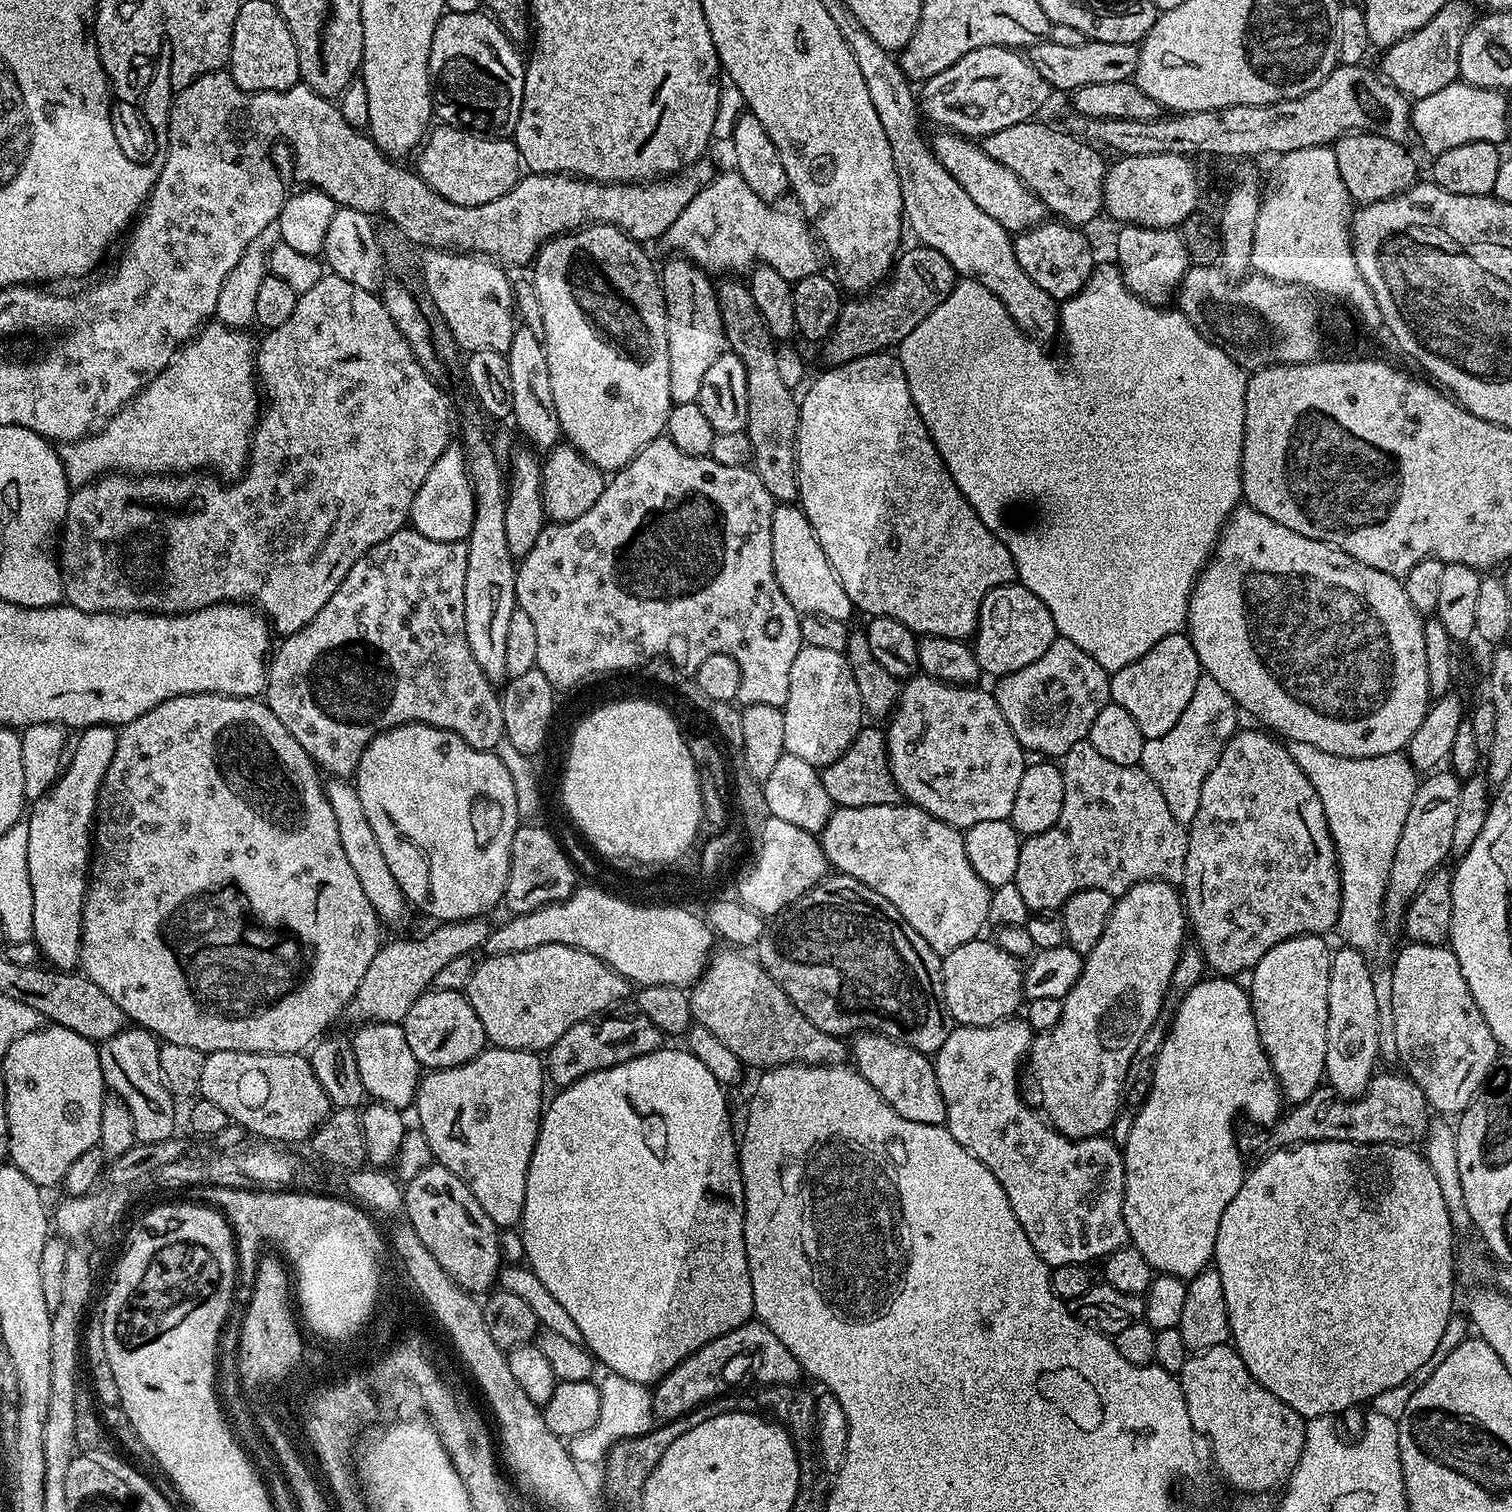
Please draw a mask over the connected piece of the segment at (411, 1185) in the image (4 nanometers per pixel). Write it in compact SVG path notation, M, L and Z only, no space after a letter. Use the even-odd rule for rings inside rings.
M434 1162L422 1170L418 1178L407 1181L402 1191L402 1212L408 1215L405 1216L407 1223L418 1234L422 1246L426 1246L426 1250L438 1258L442 1270L446 1270L448 1277L467 1292L487 1293L497 1283L502 1269L501 1229L497 1228L490 1214L478 1206L478 1198L470 1194L466 1182L462 1182L462 1178L458 1178L448 1168Z

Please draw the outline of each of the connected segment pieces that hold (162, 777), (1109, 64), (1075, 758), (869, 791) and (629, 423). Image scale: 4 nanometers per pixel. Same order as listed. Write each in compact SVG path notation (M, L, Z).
M203 692L193 696L175 696L158 706L154 710L146 710L134 722L123 725L119 729L114 746L114 758L110 758L110 766L104 775L104 781L100 792L96 796L96 818L94 821L94 847L90 857L90 875L88 877L88 897L84 900L82 910L82 934L80 935L80 962L79 967L83 975L88 977L102 994L107 994L113 1002L124 1012L125 1017L133 1025L142 1027L159 1038L163 1043L174 1046L190 1046L194 1050L205 1054L217 1052L218 1050L238 1050L239 1052L298 1052L303 1053L311 1049L317 1040L321 1039L329 1031L328 1028L335 1022L336 1018L345 1015L348 1004L355 998L359 983L366 975L370 962L378 954L382 945L380 928L382 922L376 917L374 906L370 906L370 898L366 898L365 891L358 883L354 869L346 854L342 850L342 838L338 836L338 821L334 818L334 810L330 810L330 802L324 793L324 784L320 780L321 773L315 760L311 760L302 750L302 746L278 722L278 718L268 709L263 699L250 696L217 696L215 692Z
M1049 38L1040 44L1031 45L1026 52L1028 64L1038 70L1042 78L1046 78L1053 90L1075 90L1094 82L1132 80L1136 75L1139 57L1140 49L1137 45L1097 40L1085 40L1082 46L1058 46Z
M1088 739L1074 743L1062 757L1064 797L1062 814L1050 830L1027 837L1021 843L1018 854L1018 870L1015 883L1033 913L1048 914L1059 909L1078 891L1104 890L1113 898L1126 894L1130 886L1143 880L1164 880L1173 886L1184 879L1186 870L1186 846L1188 829L1170 814L1162 790L1154 786L1154 778L1139 766L1118 766L1102 758Z
M861 727L854 742L834 763L820 772L822 786L830 794L836 808L857 808L858 806L886 806L901 803L900 787L894 782L888 761L888 740L883 731Z
M589 224L582 228L565 231L562 236L553 236L552 239L540 245L540 250L536 253L534 267L531 269L533 272L530 273L534 290L538 290L538 302L542 302L542 326L544 327L542 339L544 341L544 349L546 350L546 366L550 366L550 390L554 390L554 410L558 410L558 422L560 423L563 439L571 444L572 447L577 448L595 468L599 468L600 471L605 474L615 474L619 472L620 469L626 467L647 444L654 442L654 438L665 435L668 426L668 415L673 406L672 395L670 394L670 350L668 349L668 319L666 318L664 288L660 284L660 272L658 268L652 265L651 258L640 248L643 248L641 241L631 240L621 228L616 228L613 224Z

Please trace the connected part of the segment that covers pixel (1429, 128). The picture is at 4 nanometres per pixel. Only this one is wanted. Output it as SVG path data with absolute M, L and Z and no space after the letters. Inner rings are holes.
M1457 78L1450 86L1442 86L1434 94L1426 94L1426 98L1415 101L1410 108L1410 128L1420 139L1420 144L1429 154L1454 150L1454 146L1466 146L1466 142L1490 142L1503 145L1504 135L1508 132L1508 124L1504 119L1508 116L1508 100L1503 91L1494 88L1476 88Z

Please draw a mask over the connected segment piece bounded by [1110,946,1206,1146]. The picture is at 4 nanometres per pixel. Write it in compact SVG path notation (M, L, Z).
M1195 946L1185 947L1181 952L1178 962L1174 966L1174 974L1170 978L1168 992L1164 995L1164 1008L1158 1014L1158 1018L1154 1022L1154 1026L1150 1026L1150 1030L1146 1030L1146 1038L1142 1038L1142 1042L1138 1042L1138 1050L1134 1050L1134 1058L1130 1058L1130 1066L1126 1066L1126 1078L1122 1082L1122 1090L1120 1091L1120 1105L1118 1106L1118 1114L1115 1122L1112 1123L1110 1129L1111 1139L1117 1144L1123 1146L1126 1138L1130 1138L1130 1130L1134 1126L1134 1118L1142 1110L1142 1106L1146 1102L1146 1098L1150 1094L1150 1086L1152 1085L1152 1065L1156 1059L1156 1053L1159 1052L1164 1036L1168 1032L1168 1025L1172 1022L1172 1014L1180 1005L1180 1000L1186 995L1198 981L1205 979L1206 965L1204 955L1200 953L1199 948Z

